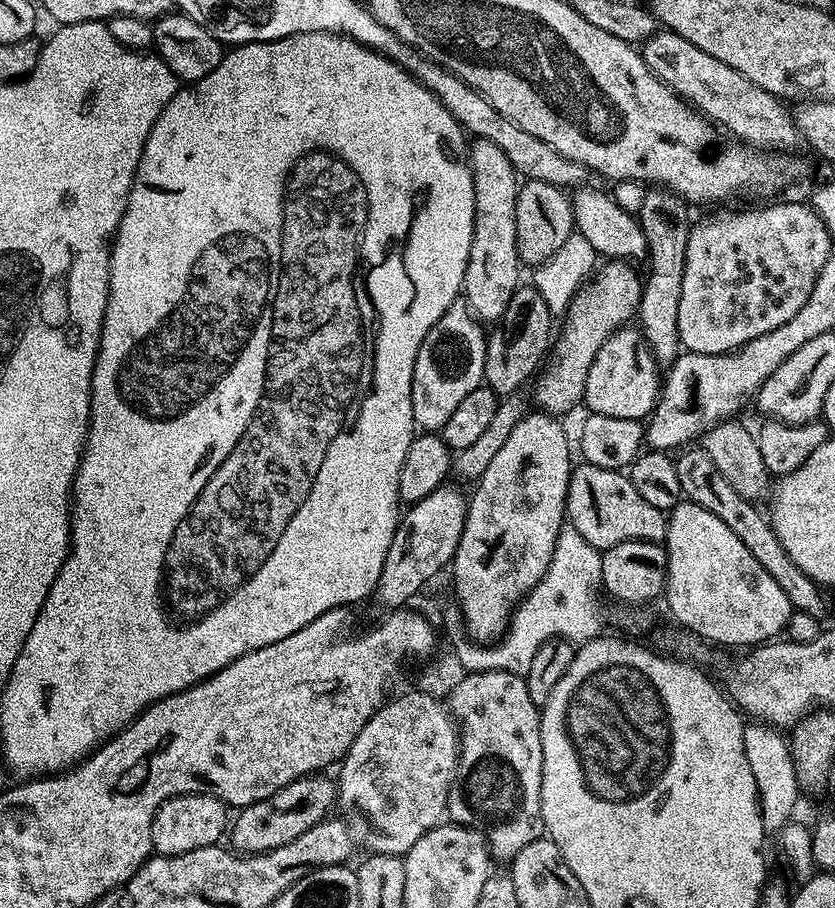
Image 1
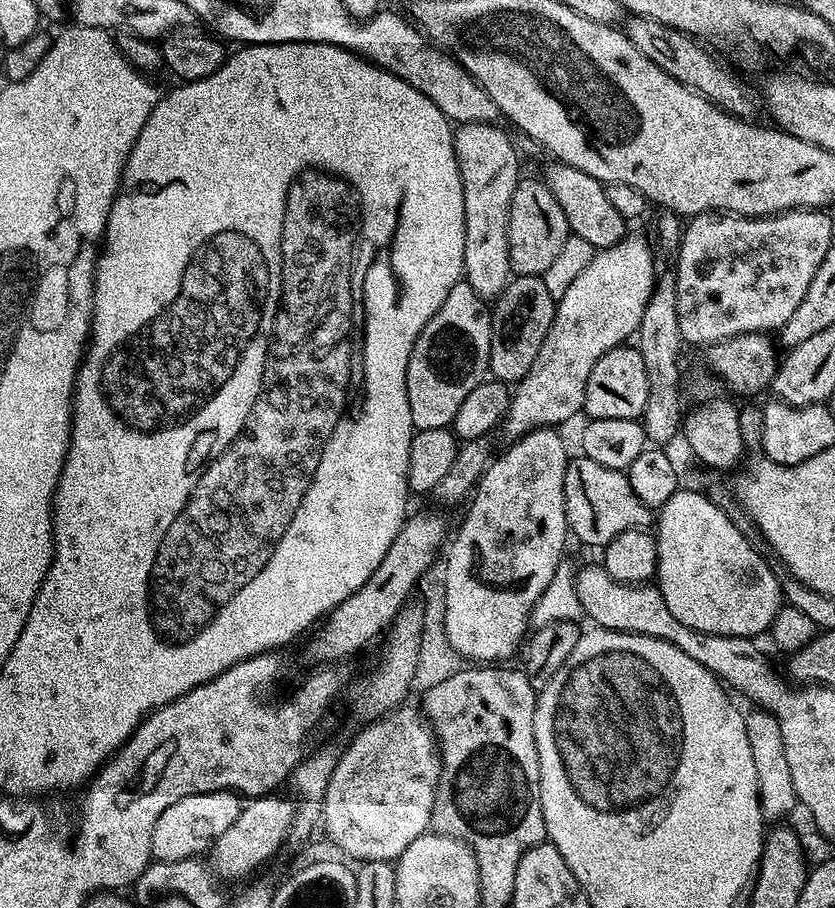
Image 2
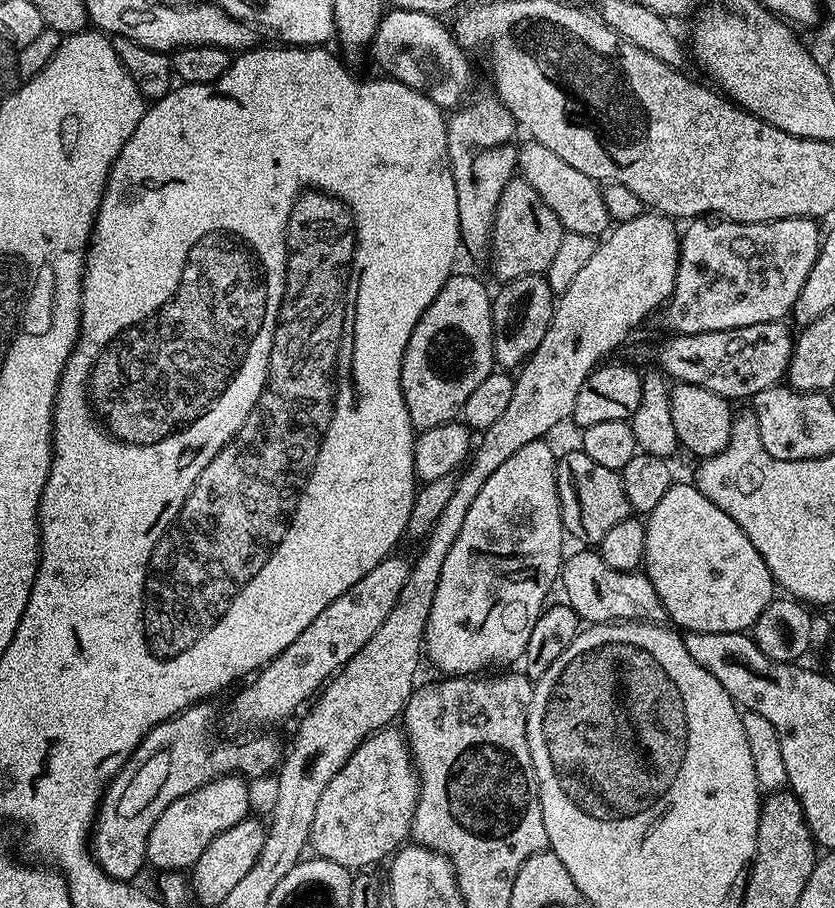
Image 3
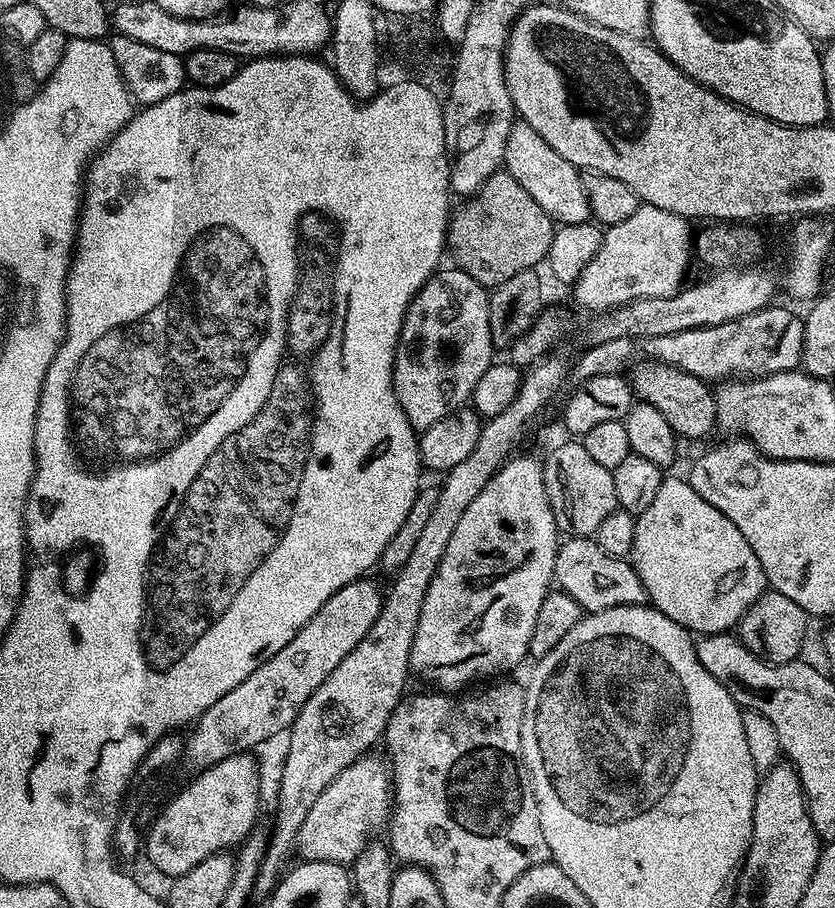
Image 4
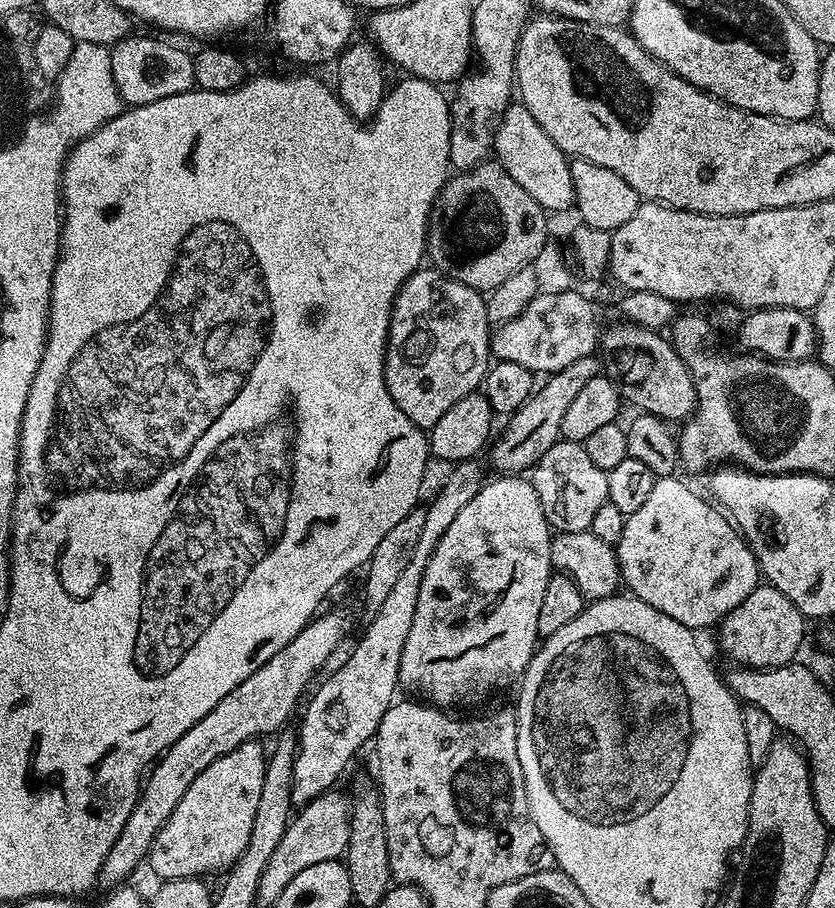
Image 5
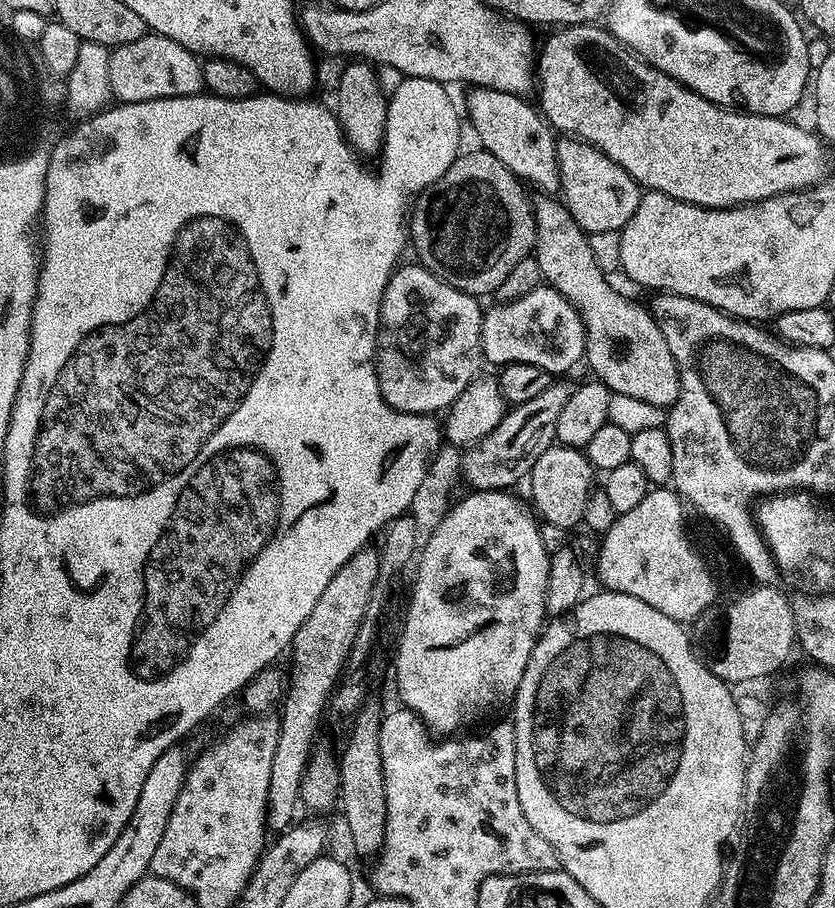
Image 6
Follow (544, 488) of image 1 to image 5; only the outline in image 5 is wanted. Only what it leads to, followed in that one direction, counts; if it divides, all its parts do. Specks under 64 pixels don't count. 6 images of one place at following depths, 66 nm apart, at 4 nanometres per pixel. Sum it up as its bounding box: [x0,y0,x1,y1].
[399,474,554,710]

